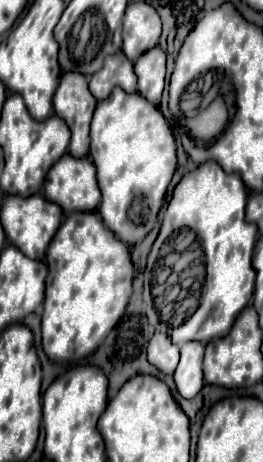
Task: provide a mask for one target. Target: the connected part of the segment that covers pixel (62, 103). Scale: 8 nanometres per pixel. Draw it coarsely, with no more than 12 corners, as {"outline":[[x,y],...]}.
{"outline":[[62,72],[54,114],[70,124],[68,150],[88,154],[88,126],[96,98],[88,78]]}

